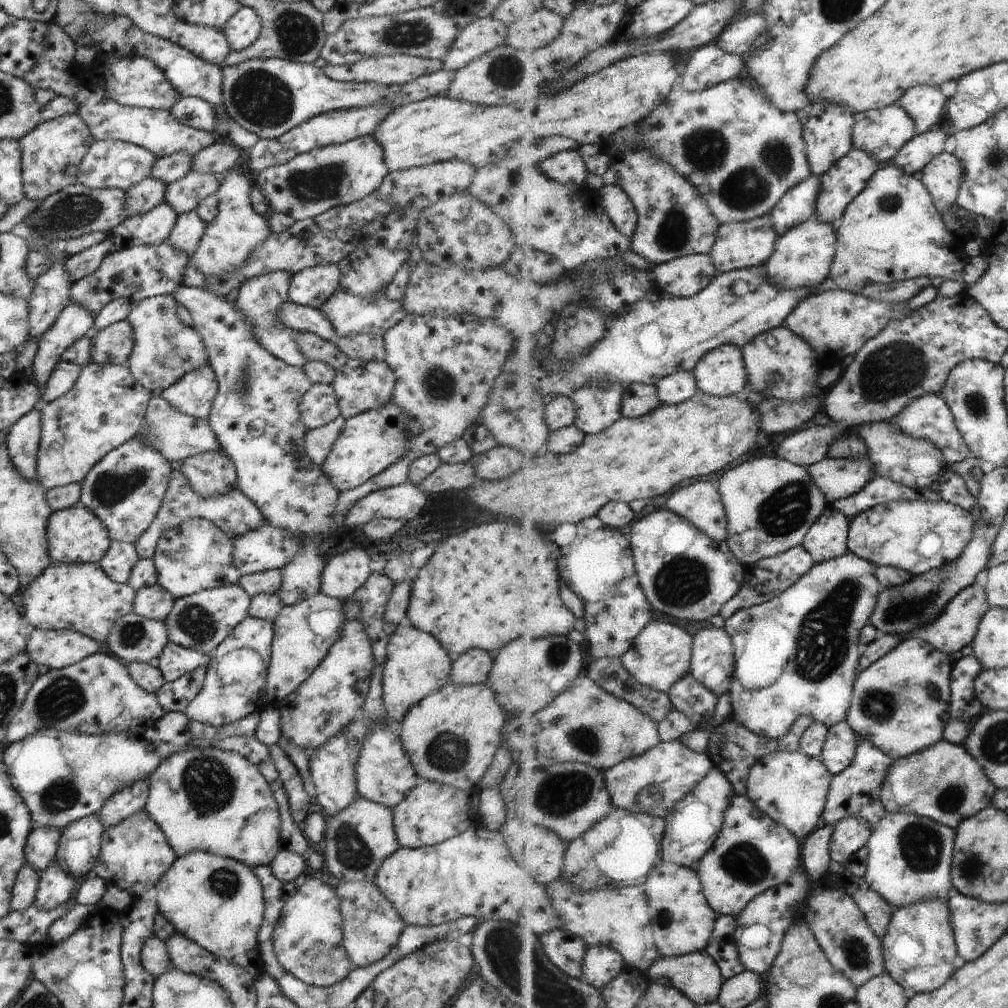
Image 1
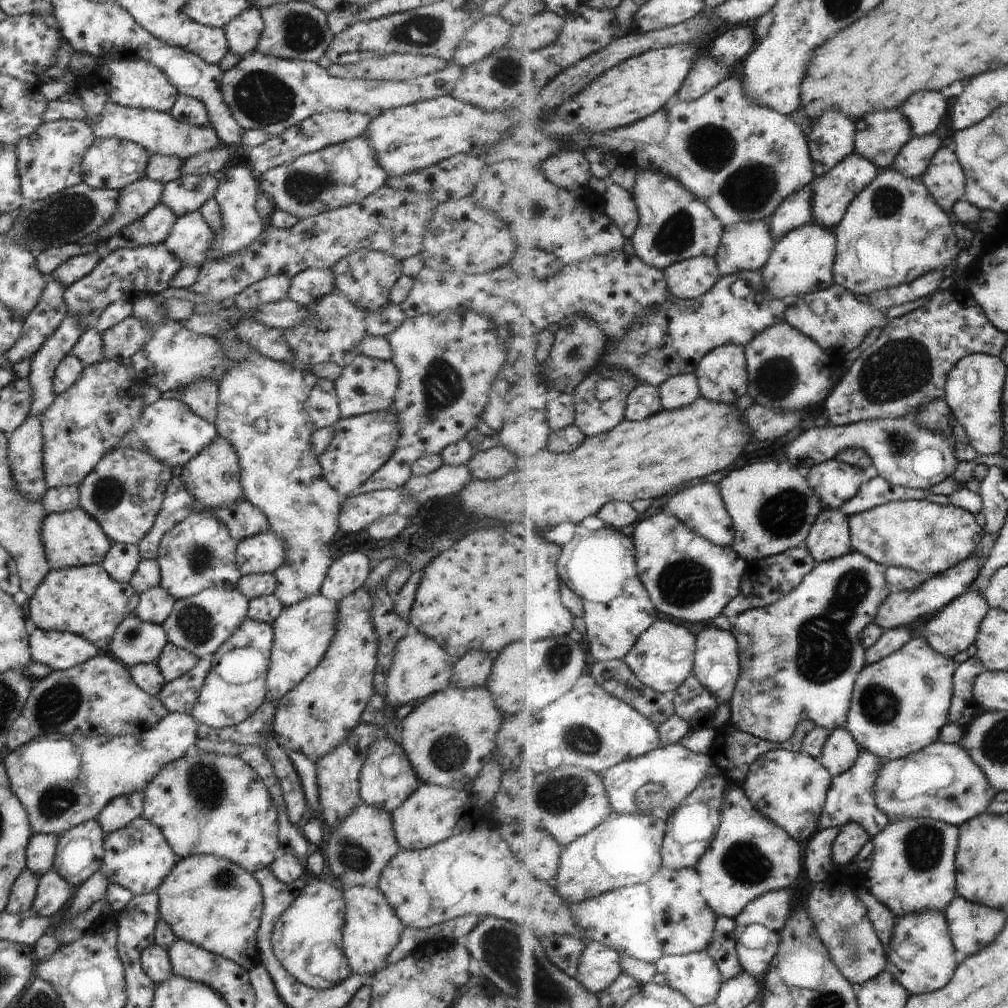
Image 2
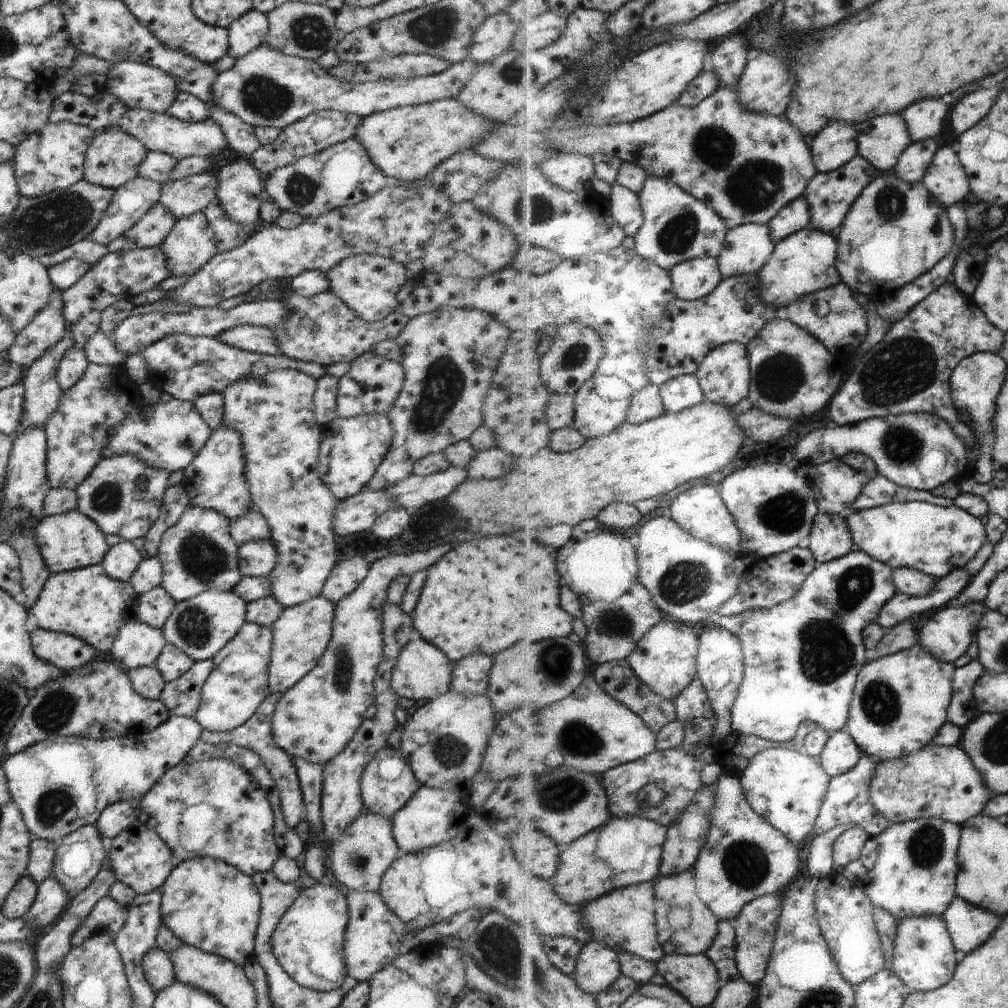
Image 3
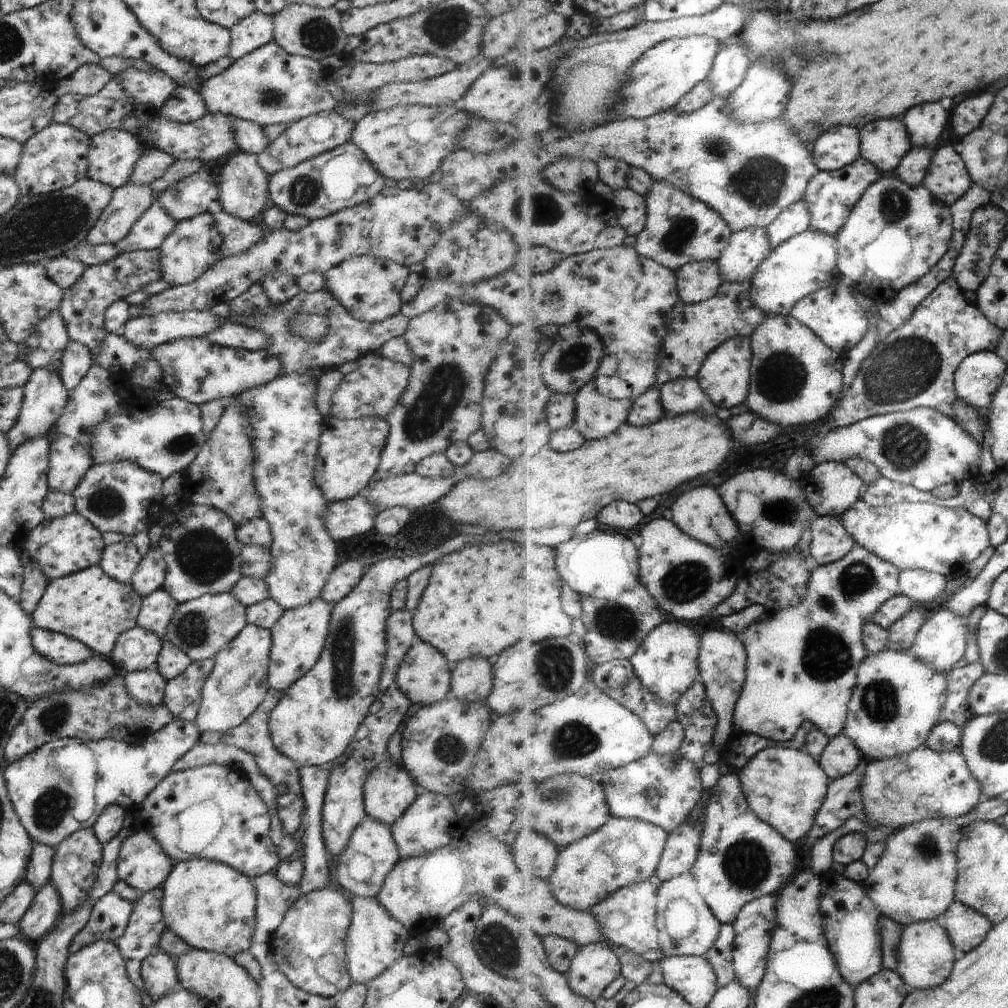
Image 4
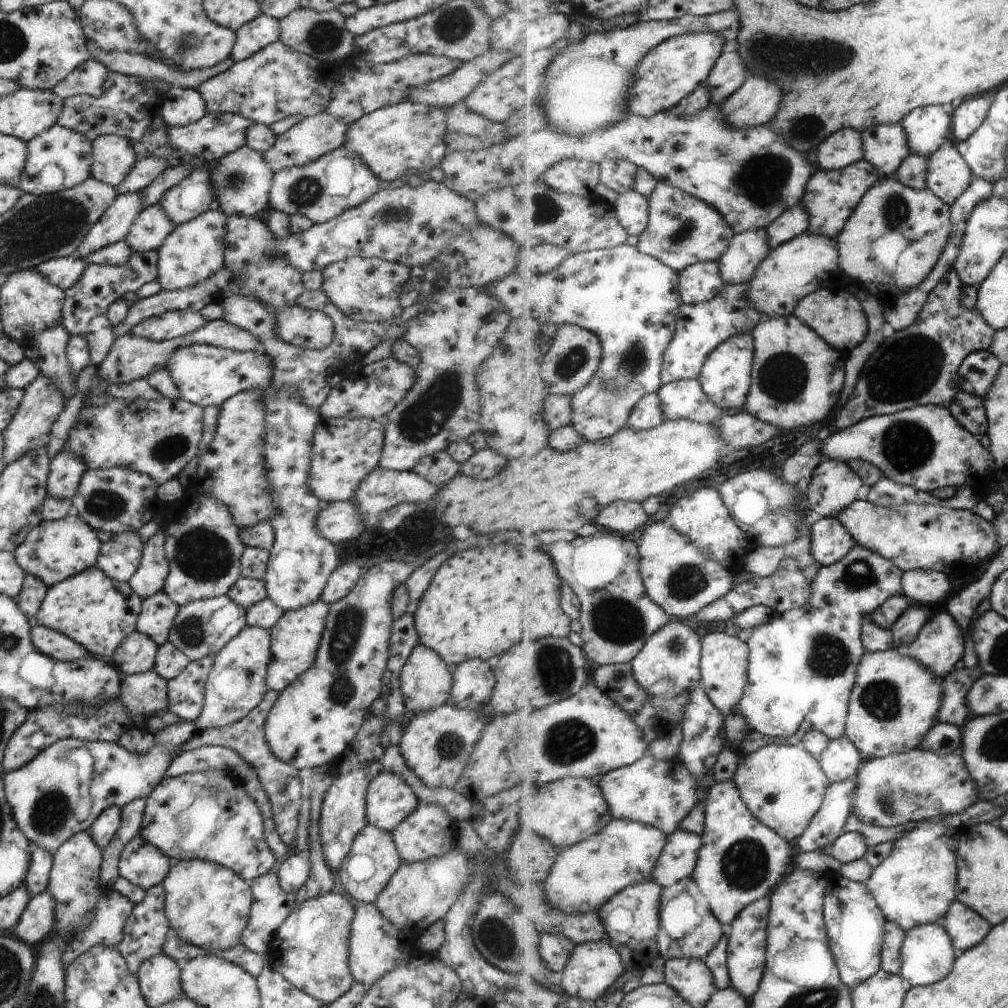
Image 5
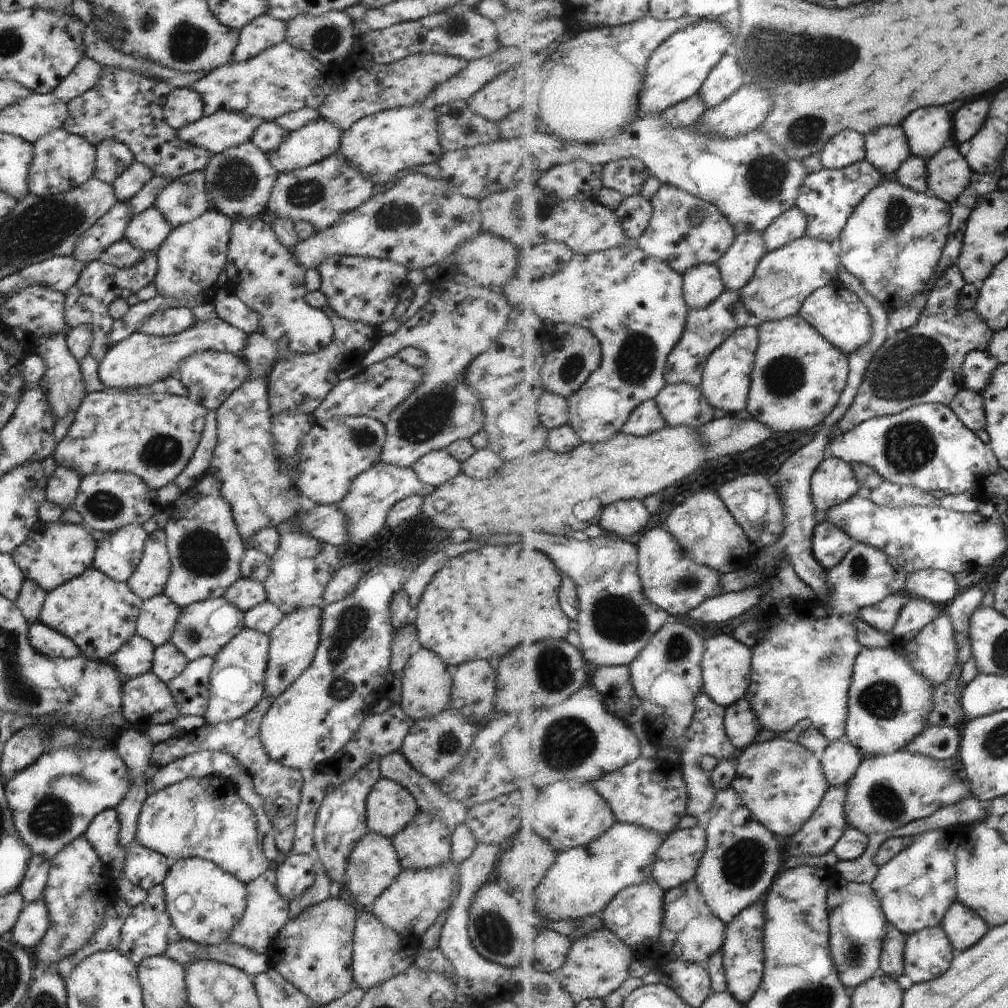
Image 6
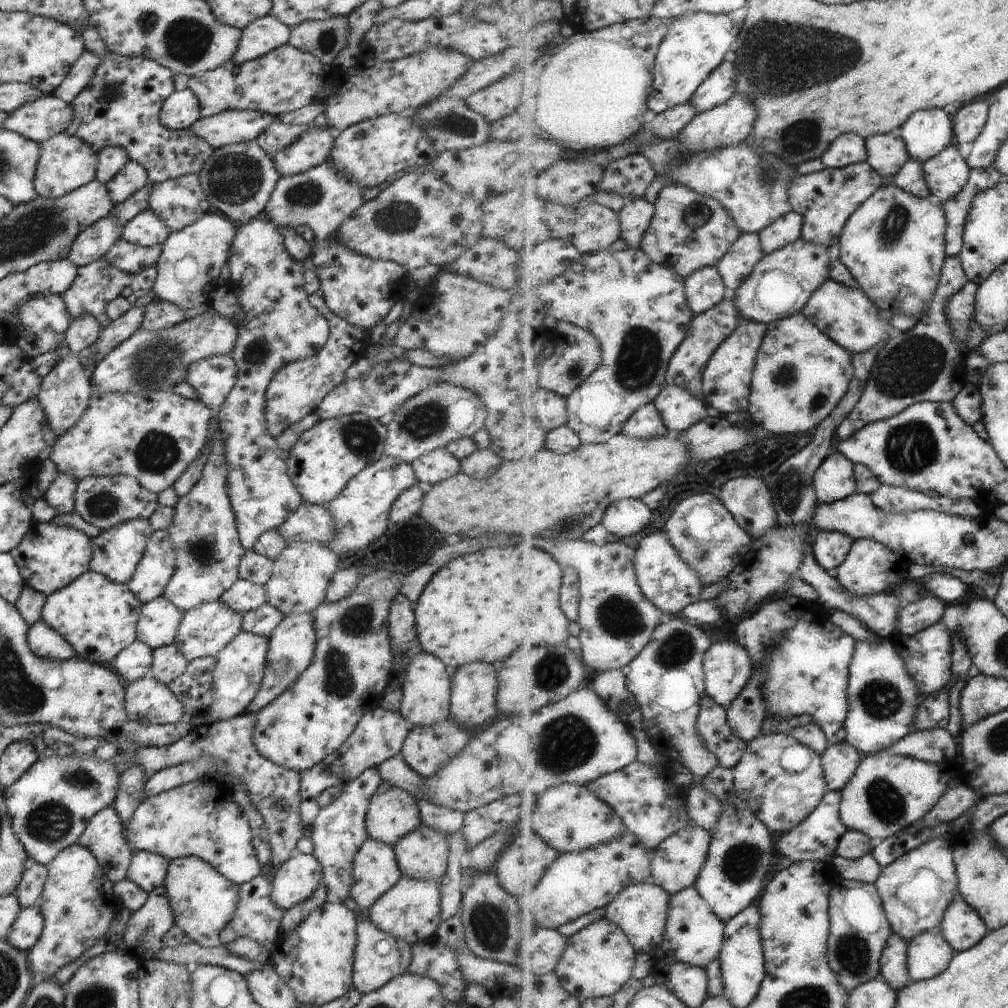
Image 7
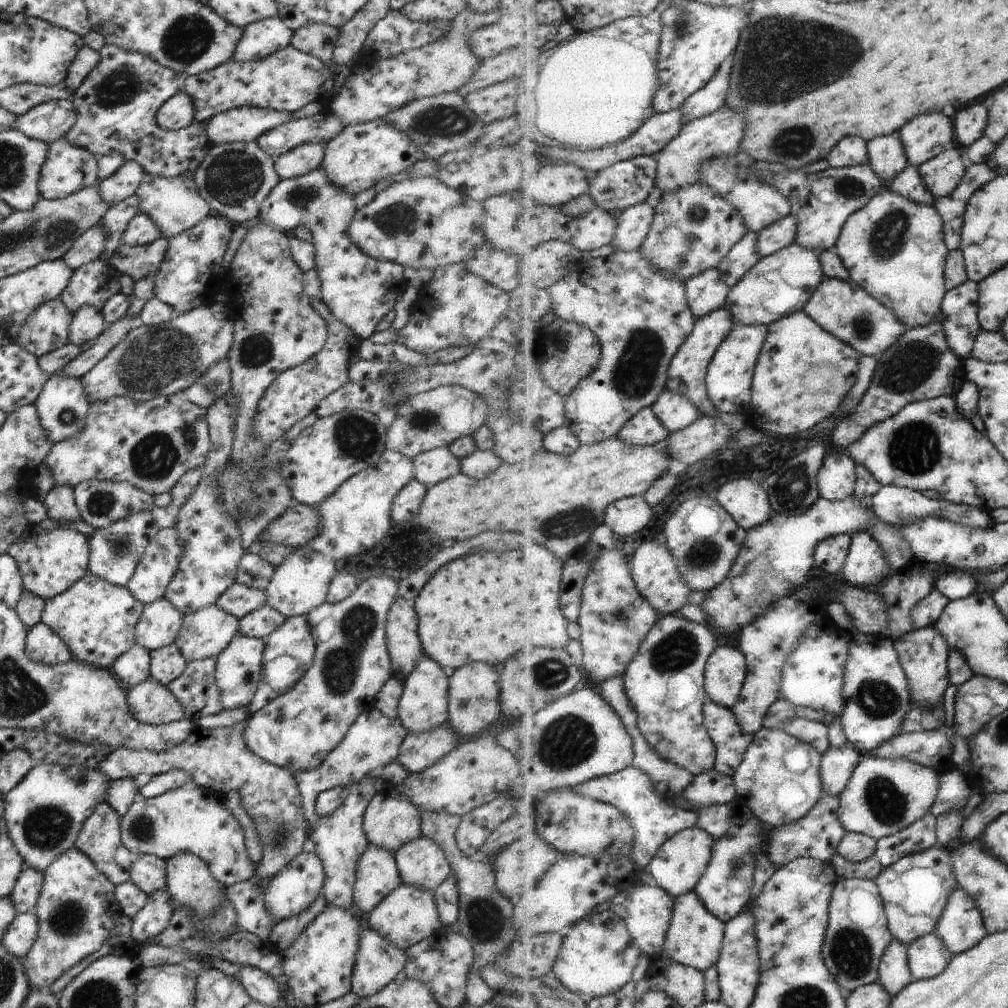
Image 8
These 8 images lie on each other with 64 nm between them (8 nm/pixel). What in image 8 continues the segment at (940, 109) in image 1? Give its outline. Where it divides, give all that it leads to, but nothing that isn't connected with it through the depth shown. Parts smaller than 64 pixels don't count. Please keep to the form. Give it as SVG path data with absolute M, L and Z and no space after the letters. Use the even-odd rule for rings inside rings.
M919 114L919 118L903 126L901 138L910 165L919 168L953 146L957 134L951 118L945 118L945 114Z

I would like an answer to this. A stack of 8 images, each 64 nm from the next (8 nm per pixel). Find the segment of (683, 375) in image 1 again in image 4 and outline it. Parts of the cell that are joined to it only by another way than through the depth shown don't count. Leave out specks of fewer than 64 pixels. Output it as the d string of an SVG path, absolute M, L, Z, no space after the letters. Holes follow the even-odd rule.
M679 378L660 386L662 406L667 414L680 416L693 412L717 414L717 406L701 389L696 378Z

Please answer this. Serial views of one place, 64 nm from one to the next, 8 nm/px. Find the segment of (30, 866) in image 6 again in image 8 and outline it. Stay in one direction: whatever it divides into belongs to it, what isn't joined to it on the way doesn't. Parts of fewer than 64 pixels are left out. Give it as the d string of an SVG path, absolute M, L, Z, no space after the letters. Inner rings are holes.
M23 864L21 872L16 878L9 896L7 896L16 915L34 914L35 903L40 893L42 880L42 872L37 872L37 870L33 870L33 868Z

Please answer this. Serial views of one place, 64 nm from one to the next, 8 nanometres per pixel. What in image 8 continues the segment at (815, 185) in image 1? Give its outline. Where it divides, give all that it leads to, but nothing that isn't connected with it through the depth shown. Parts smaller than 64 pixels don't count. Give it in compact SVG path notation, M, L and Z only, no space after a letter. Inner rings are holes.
M791 214L783 218L783 220L775 222L774 225L760 230L758 232L759 254L766 257L777 253L778 250L786 249L787 246L791 246L798 237L798 228L798 218Z

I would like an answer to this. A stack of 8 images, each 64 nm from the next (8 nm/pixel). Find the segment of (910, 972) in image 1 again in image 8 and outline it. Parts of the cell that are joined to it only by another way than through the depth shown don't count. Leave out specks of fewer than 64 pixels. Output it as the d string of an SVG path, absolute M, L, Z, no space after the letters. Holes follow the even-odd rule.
M928 934L912 942L908 948L910 969L915 981L932 979L943 974L954 954L939 935Z

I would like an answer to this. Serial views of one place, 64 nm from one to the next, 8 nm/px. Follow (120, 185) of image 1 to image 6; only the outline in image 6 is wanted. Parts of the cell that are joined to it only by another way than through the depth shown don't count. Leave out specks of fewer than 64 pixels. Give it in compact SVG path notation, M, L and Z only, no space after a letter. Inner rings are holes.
M103 140L94 146L93 178L110 185L127 166L133 163L131 152L127 146L115 140Z

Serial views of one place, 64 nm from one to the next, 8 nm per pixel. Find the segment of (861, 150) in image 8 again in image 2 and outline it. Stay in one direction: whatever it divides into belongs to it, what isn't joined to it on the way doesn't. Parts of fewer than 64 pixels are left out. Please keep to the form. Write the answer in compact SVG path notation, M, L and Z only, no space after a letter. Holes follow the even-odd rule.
M827 110L808 128L815 177L833 170L839 162L855 153L856 121L839 110Z

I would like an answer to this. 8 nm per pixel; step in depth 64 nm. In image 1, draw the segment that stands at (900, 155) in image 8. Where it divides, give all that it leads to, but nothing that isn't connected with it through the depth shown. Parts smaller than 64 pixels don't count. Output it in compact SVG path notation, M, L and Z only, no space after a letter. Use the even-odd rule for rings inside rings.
M900 103L886 106L882 109L868 110L854 113L854 148L866 150L877 162L889 163L894 160L898 152L918 135L915 130L914 118L900 105Z

